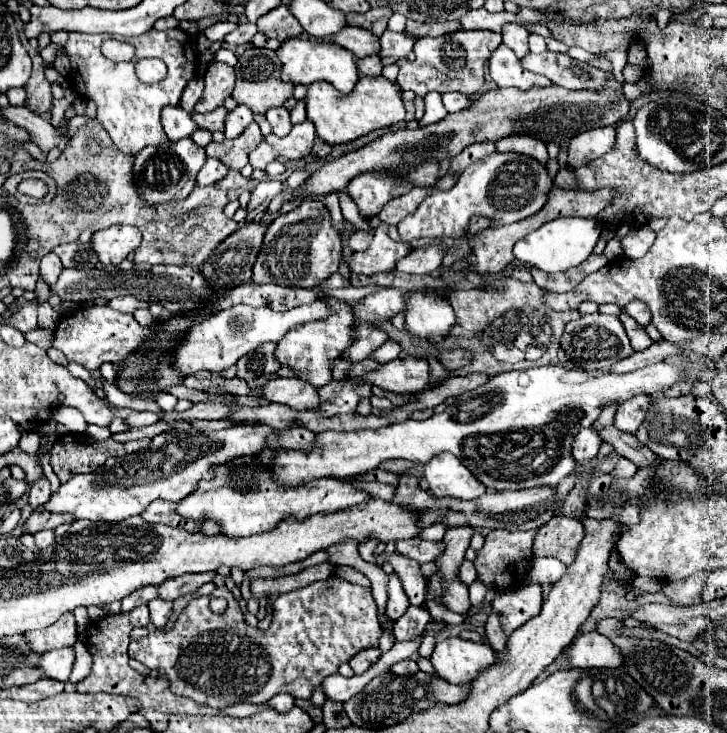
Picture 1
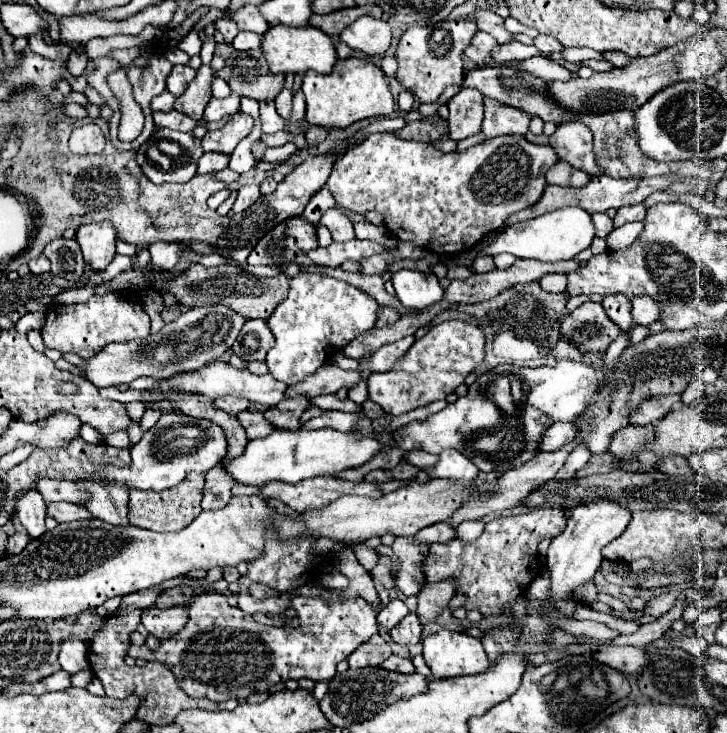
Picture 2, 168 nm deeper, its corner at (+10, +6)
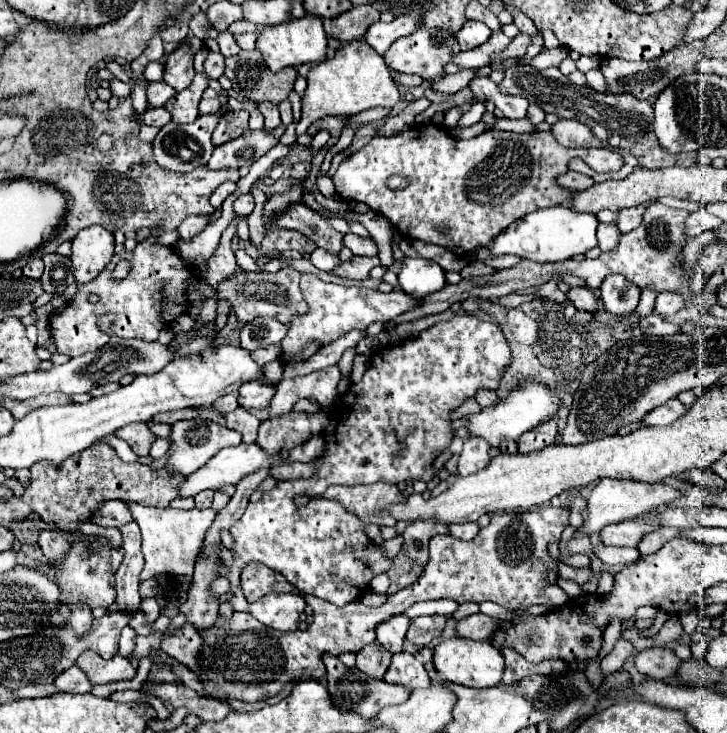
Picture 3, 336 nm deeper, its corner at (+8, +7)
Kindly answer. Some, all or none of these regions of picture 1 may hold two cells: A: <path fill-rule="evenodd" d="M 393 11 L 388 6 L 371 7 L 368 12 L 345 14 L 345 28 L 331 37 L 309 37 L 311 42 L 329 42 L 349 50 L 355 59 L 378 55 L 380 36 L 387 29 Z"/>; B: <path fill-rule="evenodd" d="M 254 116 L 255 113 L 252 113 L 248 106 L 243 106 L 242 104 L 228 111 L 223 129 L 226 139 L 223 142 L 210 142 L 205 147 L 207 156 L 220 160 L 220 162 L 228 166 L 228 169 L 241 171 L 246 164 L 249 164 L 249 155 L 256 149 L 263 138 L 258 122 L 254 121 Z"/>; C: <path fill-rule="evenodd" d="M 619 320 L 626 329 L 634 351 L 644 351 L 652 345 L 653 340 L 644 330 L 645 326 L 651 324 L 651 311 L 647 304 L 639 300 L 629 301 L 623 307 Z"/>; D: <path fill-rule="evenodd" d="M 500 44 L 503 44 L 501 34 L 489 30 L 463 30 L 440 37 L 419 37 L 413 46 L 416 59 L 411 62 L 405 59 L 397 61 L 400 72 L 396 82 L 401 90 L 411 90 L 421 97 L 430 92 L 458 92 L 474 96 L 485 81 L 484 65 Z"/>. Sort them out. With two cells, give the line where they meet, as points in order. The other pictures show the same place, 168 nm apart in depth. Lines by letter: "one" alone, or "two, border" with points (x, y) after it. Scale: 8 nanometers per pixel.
A: two, border (346, 25), (365, 28), (379, 37)
B: two, border (253, 121), (236, 137), (226, 139)
C: two, border (623, 309), (634, 318), (644, 326)
D: one

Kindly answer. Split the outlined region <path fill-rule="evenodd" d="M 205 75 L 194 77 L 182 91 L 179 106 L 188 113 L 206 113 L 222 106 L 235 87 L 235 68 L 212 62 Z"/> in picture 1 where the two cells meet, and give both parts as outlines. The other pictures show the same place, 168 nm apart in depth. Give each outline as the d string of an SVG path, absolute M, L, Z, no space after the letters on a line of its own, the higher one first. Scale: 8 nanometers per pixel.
M212 62L204 70L205 88L193 113L206 113L222 106L235 87L235 68L222 62Z
M202 77L192 78L184 91L182 91L179 106L183 110L187 110L188 113L193 113L193 108L198 103L199 97L202 96L204 88L205 83Z

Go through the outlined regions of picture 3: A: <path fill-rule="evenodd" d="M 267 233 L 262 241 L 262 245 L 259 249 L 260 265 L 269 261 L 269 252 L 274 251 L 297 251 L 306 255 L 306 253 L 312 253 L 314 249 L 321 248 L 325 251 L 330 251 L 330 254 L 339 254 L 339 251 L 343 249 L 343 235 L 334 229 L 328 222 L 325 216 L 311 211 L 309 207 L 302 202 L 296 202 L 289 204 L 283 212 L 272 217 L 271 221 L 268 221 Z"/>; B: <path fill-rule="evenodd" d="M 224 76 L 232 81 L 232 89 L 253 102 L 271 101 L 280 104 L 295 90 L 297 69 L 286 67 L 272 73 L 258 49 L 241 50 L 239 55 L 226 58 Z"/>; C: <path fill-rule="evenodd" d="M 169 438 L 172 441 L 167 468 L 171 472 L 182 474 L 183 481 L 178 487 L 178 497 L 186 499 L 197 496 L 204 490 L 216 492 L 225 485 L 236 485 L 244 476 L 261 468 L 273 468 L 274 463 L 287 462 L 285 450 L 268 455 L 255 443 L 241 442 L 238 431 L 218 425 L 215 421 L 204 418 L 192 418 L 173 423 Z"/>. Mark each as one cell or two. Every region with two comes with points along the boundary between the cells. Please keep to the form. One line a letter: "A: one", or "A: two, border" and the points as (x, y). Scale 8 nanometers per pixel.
A: two, border (269, 228), (296, 230), (309, 238), (317, 247)
B: one
C: two, border (241, 442), (222, 448), (202, 466), (183, 476)

